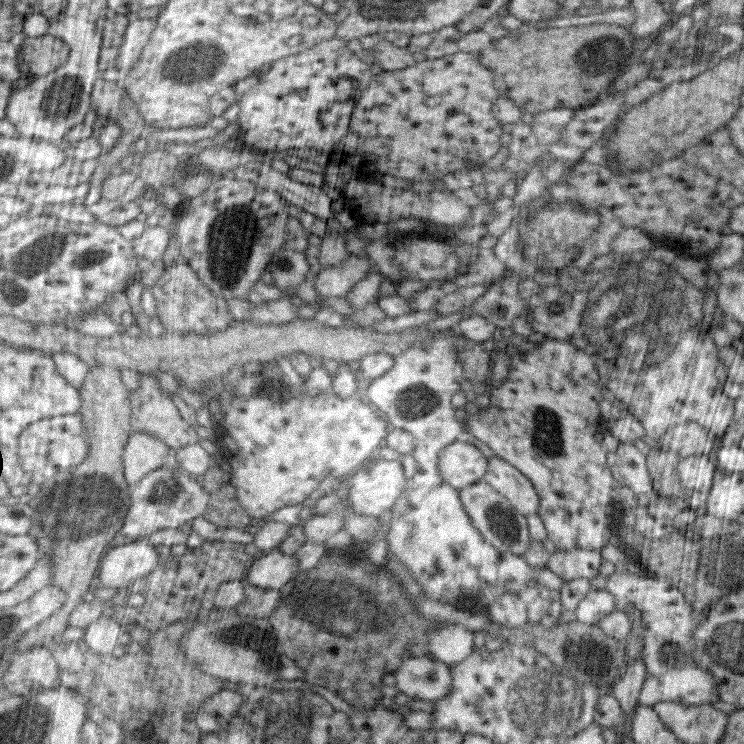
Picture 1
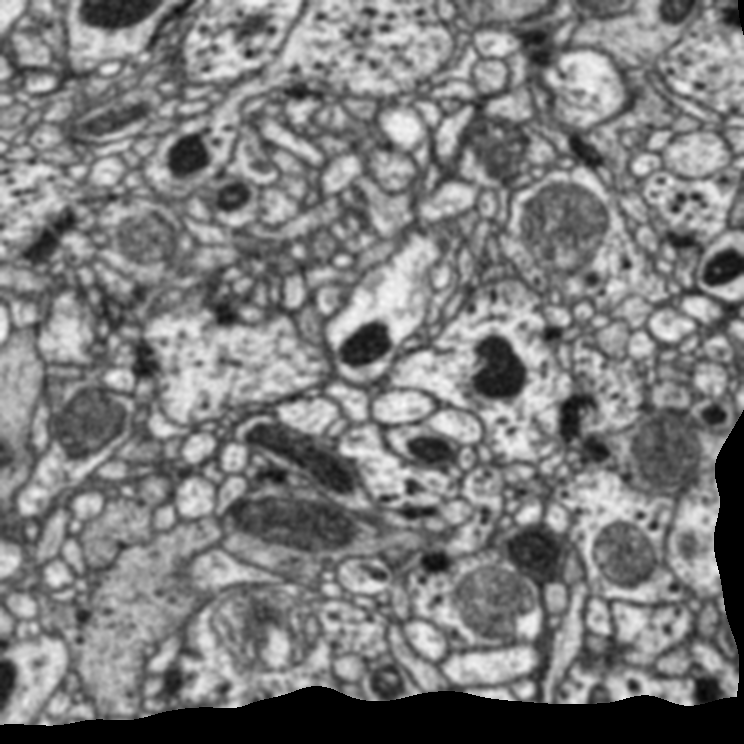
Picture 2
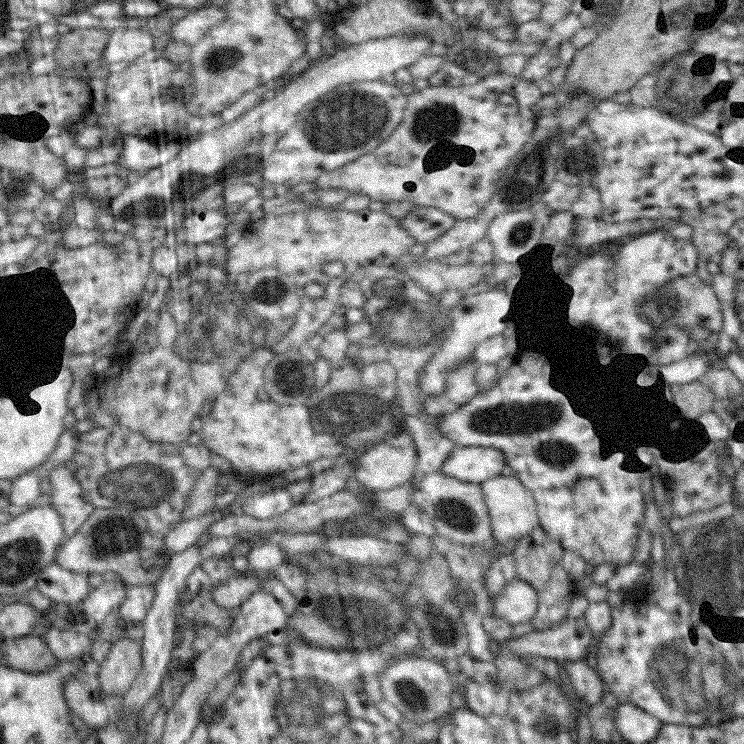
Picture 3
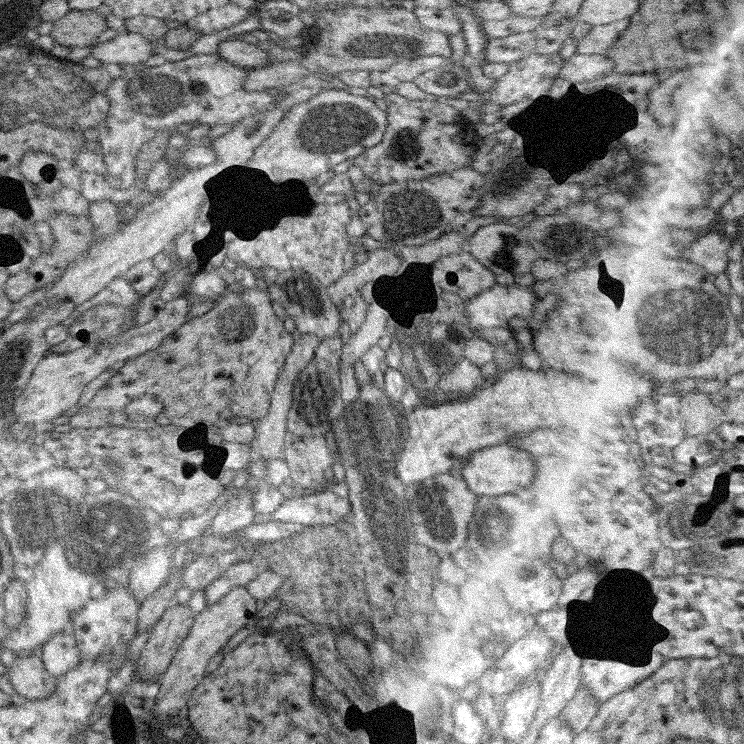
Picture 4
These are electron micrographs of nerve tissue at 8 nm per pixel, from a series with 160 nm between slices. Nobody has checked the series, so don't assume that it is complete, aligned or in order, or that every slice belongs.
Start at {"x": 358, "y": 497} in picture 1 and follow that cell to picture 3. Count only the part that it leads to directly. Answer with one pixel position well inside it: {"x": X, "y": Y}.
{"x": 388, "y": 464}

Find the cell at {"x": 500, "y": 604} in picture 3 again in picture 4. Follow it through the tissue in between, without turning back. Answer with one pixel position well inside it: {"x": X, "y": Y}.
{"x": 531, "y": 587}

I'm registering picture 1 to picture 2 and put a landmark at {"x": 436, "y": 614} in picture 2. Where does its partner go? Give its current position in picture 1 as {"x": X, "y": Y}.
{"x": 488, "y": 723}

